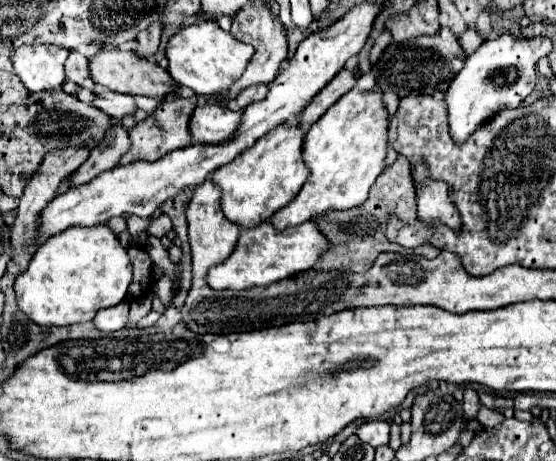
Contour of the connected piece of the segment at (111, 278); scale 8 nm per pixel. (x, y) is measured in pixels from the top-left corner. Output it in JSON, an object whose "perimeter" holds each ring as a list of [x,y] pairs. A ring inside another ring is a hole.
{"perimeter":[[[106,224],[92,228],[76,226],[40,244],[26,272],[16,278],[16,300],[18,308],[42,326],[84,324],[96,316],[96,328],[102,332],[114,332],[124,328],[128,322],[130,304],[124,298],[130,282],[132,262],[118,240],[118,234]]]}

